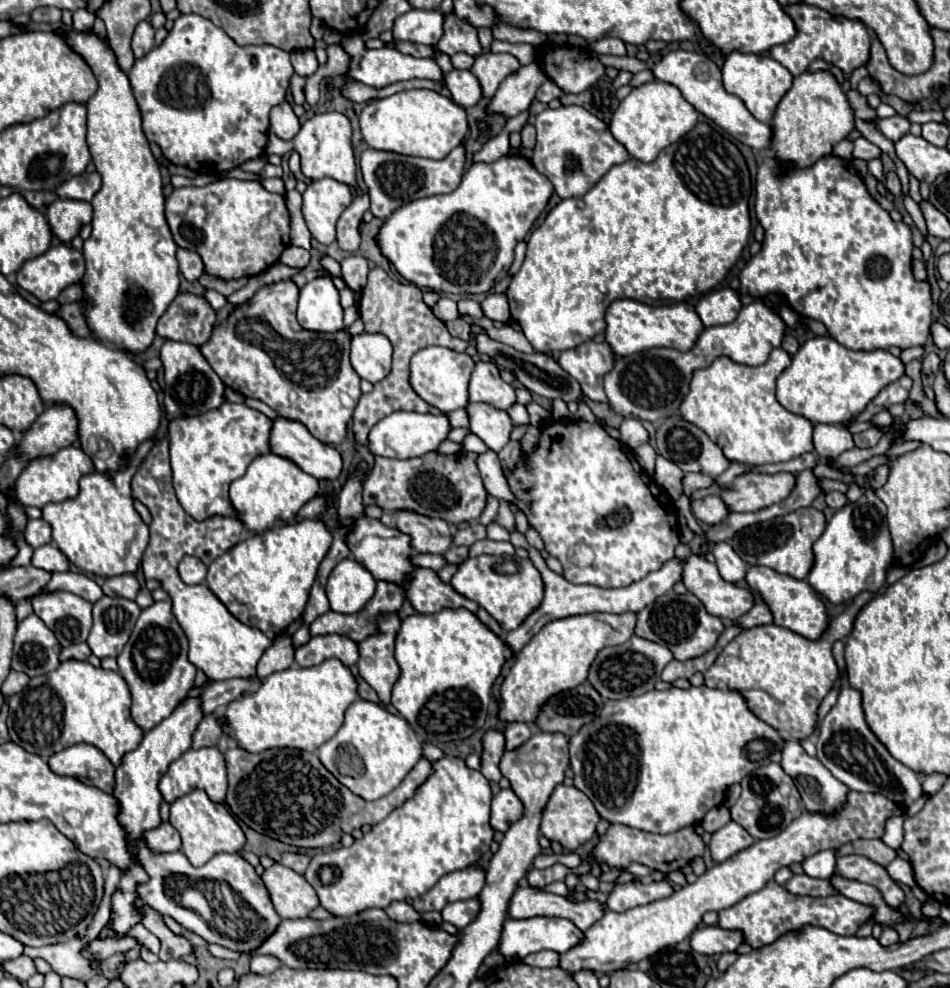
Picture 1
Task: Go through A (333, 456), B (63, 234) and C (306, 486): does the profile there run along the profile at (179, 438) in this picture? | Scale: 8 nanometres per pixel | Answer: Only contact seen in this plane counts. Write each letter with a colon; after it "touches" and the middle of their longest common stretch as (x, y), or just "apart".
A: touches (270, 436)
B: apart
C: touches (239, 478)

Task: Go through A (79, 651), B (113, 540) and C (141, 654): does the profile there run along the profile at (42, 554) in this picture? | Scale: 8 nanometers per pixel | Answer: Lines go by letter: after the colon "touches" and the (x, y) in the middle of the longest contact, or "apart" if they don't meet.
A: apart
B: touches (61, 551)
C: apart

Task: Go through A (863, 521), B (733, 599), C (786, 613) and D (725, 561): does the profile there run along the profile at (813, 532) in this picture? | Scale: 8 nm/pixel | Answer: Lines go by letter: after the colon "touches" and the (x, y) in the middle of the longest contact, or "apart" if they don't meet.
A: touches (813, 552)
B: apart
C: touches (778, 572)
D: touches (738, 554)

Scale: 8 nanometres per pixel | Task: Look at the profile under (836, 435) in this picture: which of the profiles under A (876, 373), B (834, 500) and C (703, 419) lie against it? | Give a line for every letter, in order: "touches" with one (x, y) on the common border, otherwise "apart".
A: touches (828, 423)
B: apart
C: touches (813, 438)

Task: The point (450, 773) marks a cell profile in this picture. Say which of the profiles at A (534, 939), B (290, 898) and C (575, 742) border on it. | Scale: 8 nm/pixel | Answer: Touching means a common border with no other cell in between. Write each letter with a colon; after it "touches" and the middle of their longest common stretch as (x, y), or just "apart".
A: apart
B: touches (312, 888)
C: apart

